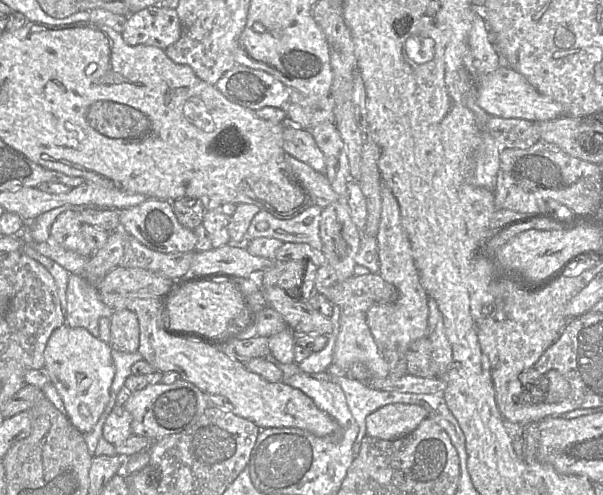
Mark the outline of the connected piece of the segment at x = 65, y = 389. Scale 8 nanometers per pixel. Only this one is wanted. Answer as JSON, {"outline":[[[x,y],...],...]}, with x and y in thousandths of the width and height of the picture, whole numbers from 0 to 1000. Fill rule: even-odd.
{"outline":[[[104,657],[83,679],[75,707],[73,743],[100,796],[109,840],[138,877],[148,873],[171,836],[182,804],[182,782],[191,758],[186,703],[139,663]]]}

